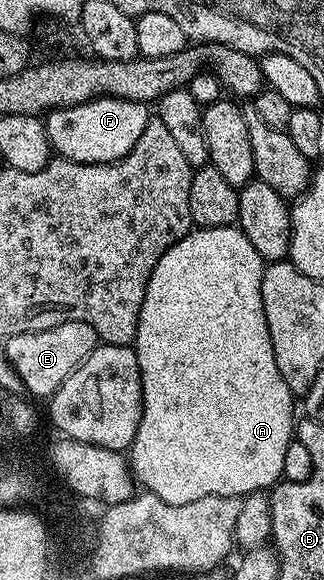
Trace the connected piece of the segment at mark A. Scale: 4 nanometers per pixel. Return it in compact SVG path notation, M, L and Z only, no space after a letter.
M229 225L216 229L196 228L173 247L169 247L169 251L161 255L157 267L153 267L153 275L149 279L145 299L141 303L137 335L133 342L141 371L143 414L129 450L129 468L136 482L146 492L159 496L169 504L192 503L193 500L206 496L244 498L248 493L270 490L283 476L285 447L289 447L293 440L297 416L295 417L295 409L291 406L291 388L285 383L281 371L277 371L277 359L273 355L273 343L269 339L269 327L265 323L265 311L261 303L261 279L264 268L264 259L257 255L257 251L253 251L253 243L245 239L240 229Z

